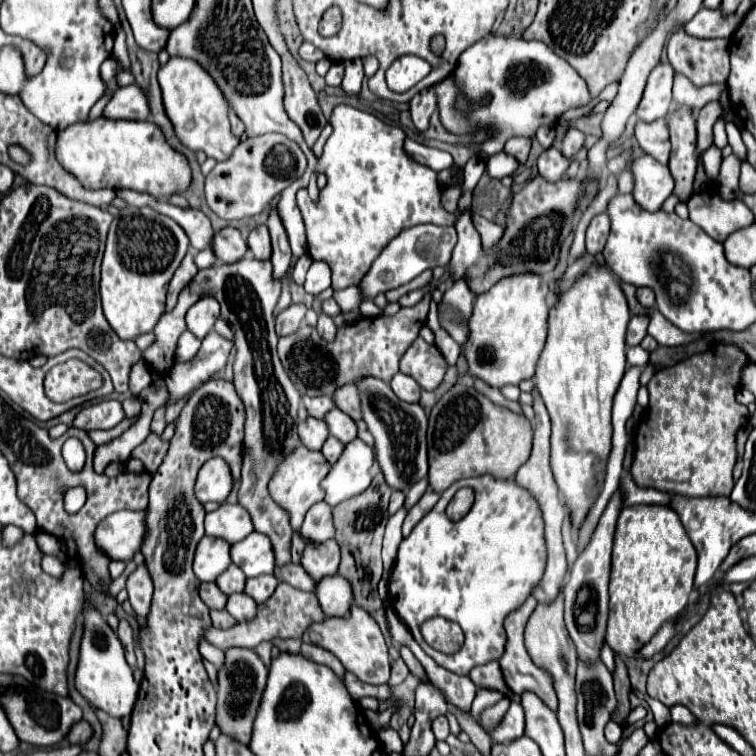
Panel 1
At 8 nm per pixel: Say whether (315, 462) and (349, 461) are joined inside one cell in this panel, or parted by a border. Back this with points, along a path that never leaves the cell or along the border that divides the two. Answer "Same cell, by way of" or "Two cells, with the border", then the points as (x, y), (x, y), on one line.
Two cells, with the border (324, 500), (326, 493), (321, 487), (321, 481), (331, 470), (331, 464)

